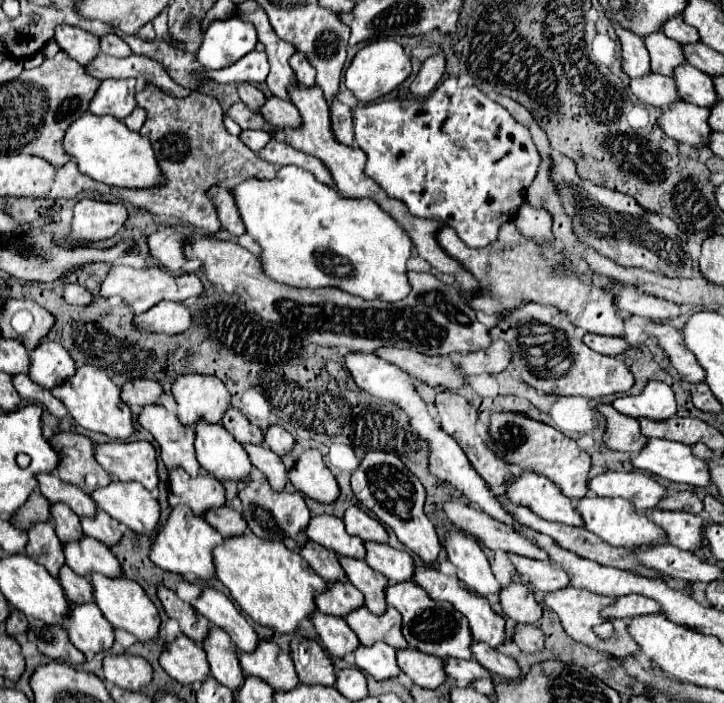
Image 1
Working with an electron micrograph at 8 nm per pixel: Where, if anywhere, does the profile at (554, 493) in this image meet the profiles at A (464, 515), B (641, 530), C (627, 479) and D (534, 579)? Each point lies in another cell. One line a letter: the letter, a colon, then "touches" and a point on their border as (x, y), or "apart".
A: apart
B: touches (579, 513)
C: apart
D: apart

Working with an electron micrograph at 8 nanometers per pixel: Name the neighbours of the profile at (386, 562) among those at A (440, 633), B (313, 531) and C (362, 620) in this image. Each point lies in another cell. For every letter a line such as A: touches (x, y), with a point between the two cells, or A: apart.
A: touches (399, 581)
B: touches (365, 549)
C: apart

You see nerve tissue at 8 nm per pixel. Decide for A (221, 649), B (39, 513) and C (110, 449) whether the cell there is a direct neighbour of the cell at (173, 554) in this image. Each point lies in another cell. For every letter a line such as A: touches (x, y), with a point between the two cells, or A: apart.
A: apart
B: apart
C: apart

